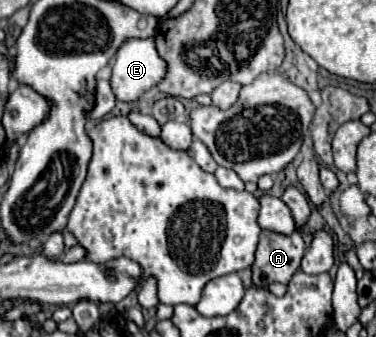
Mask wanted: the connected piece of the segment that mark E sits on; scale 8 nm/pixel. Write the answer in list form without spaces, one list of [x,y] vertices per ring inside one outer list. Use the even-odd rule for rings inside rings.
[[[128,39],[116,53],[116,63],[112,69],[112,89],[120,101],[138,101],[148,89],[156,87],[168,71],[168,63],[158,55],[154,39]]]

